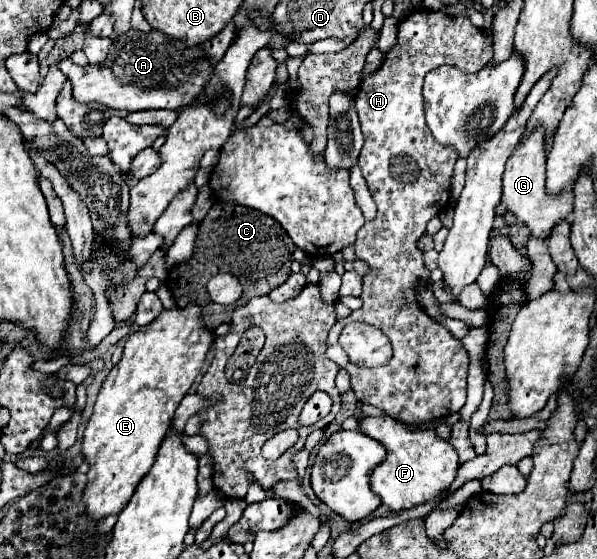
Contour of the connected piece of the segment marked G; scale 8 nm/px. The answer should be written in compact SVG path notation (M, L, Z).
M537 128L523 144L515 148L511 158L507 160L505 174L503 174L503 198L495 209L496 215L513 214L521 224L531 230L531 236L547 240L551 230L561 222L567 220L573 210L573 196L561 196L559 200L551 200L545 194L545 136L543 128Z

